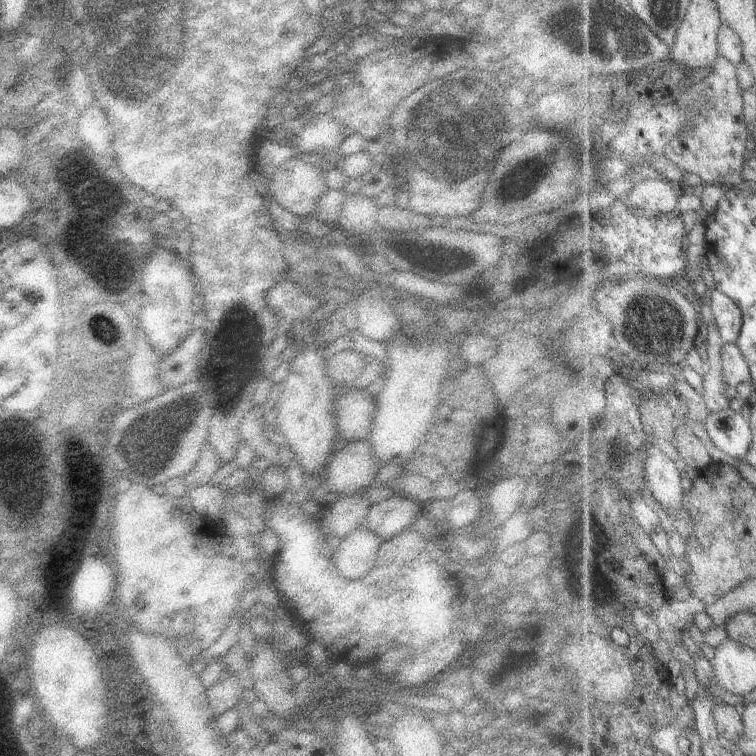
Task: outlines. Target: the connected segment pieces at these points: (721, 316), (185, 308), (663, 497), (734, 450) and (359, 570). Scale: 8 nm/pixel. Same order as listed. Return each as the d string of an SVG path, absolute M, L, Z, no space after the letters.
M714 290L706 299L712 304L714 322L719 326L722 338L726 343L736 343L744 326L742 308L720 290Z
M158 248L152 254L152 260L148 262L148 268L144 268L144 284L142 284L142 296L138 302L140 312L140 326L144 328L148 340L158 350L160 356L172 354L184 342L184 338L192 332L192 300L194 300L194 285L196 279L193 271L190 274L189 259L186 262L170 252Z
M652 450L652 459L648 459L648 486L656 500L664 502L668 510L680 510L685 506L687 494L680 468L662 452Z
M730 408L712 413L707 418L705 428L715 446L734 458L745 458L752 448L753 428L741 411Z
M365 526L345 536L336 552L336 568L348 580L364 578L374 566L382 538Z

